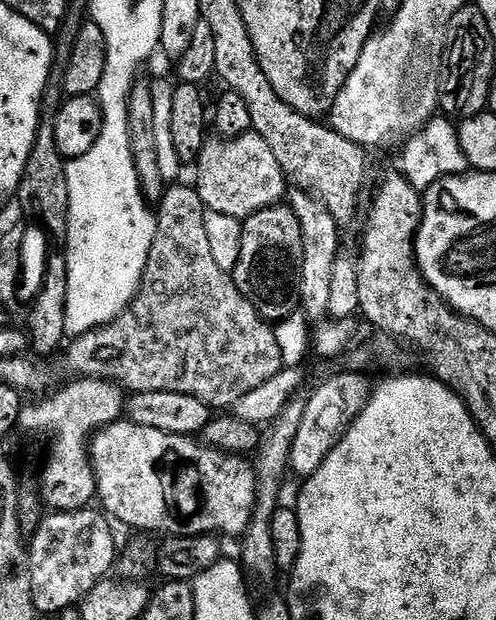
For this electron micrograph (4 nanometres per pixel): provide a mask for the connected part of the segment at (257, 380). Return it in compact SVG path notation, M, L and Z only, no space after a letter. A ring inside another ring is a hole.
M190 185L188 187L180 186L171 186L169 188L171 191L163 197L162 204L156 207L158 224L152 233L153 239L149 247L149 255L147 257L146 268L143 271L142 283L139 285L134 299L110 323L106 323L94 331L84 332L83 335L71 338L69 340L70 348L68 348L69 343L65 348L65 351L67 350L66 356L58 363L58 371L62 375L70 375L68 377L71 380L80 378L109 380L111 384L117 385L127 392L140 395L152 393L153 391L184 393L185 395L191 395L200 401L204 401L211 409L218 409L218 407L230 409L233 408L235 403L239 403L241 399L253 396L253 391L261 392L264 381L268 381L272 376L277 375L279 371L283 370L280 345L277 344L277 339L274 336L274 327L262 320L261 313L257 311L259 308L256 306L256 303L251 299L246 299L244 294L240 293L240 290L231 279L231 272L220 269L216 265L216 260L212 257L211 242L209 241L208 233L205 231L207 212L204 210L203 203L195 188Z

